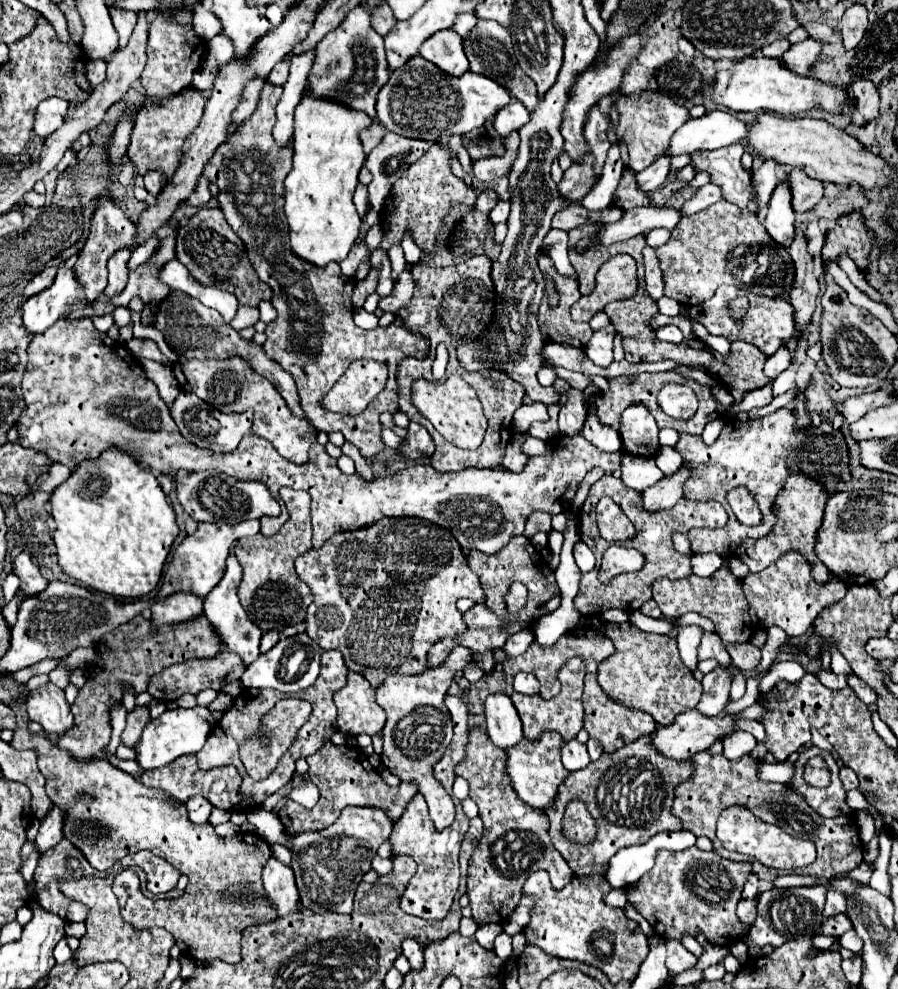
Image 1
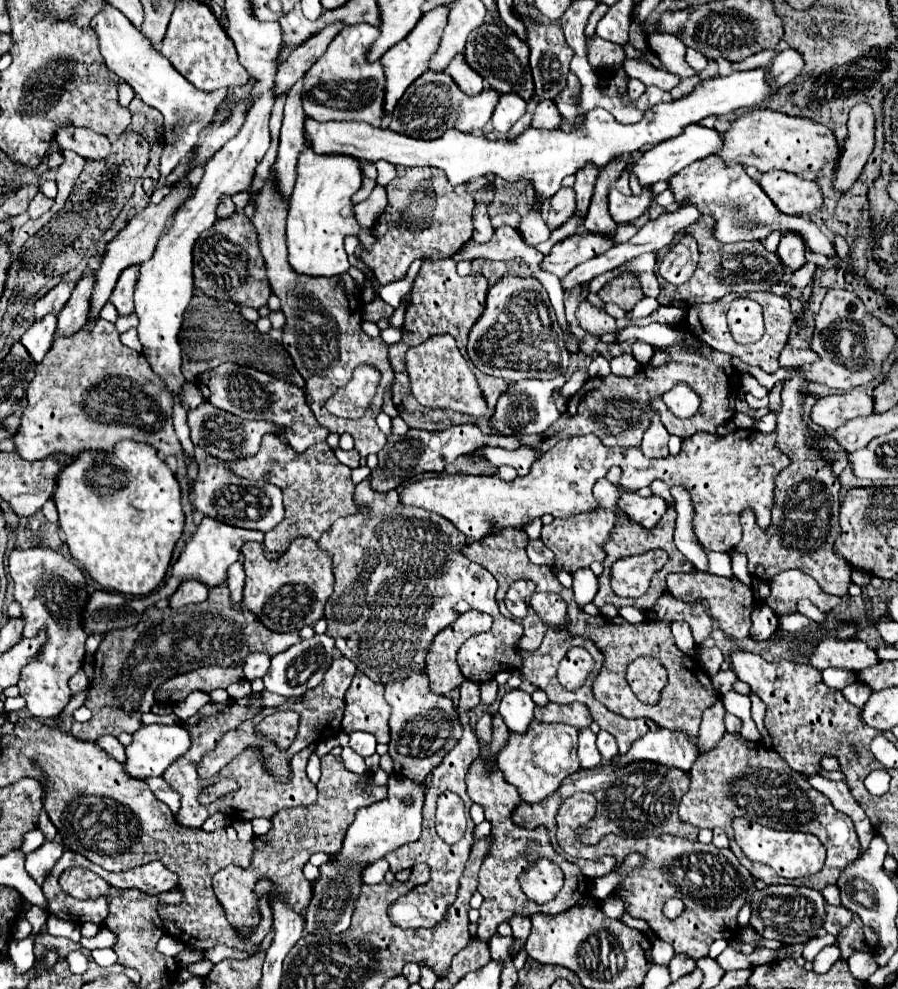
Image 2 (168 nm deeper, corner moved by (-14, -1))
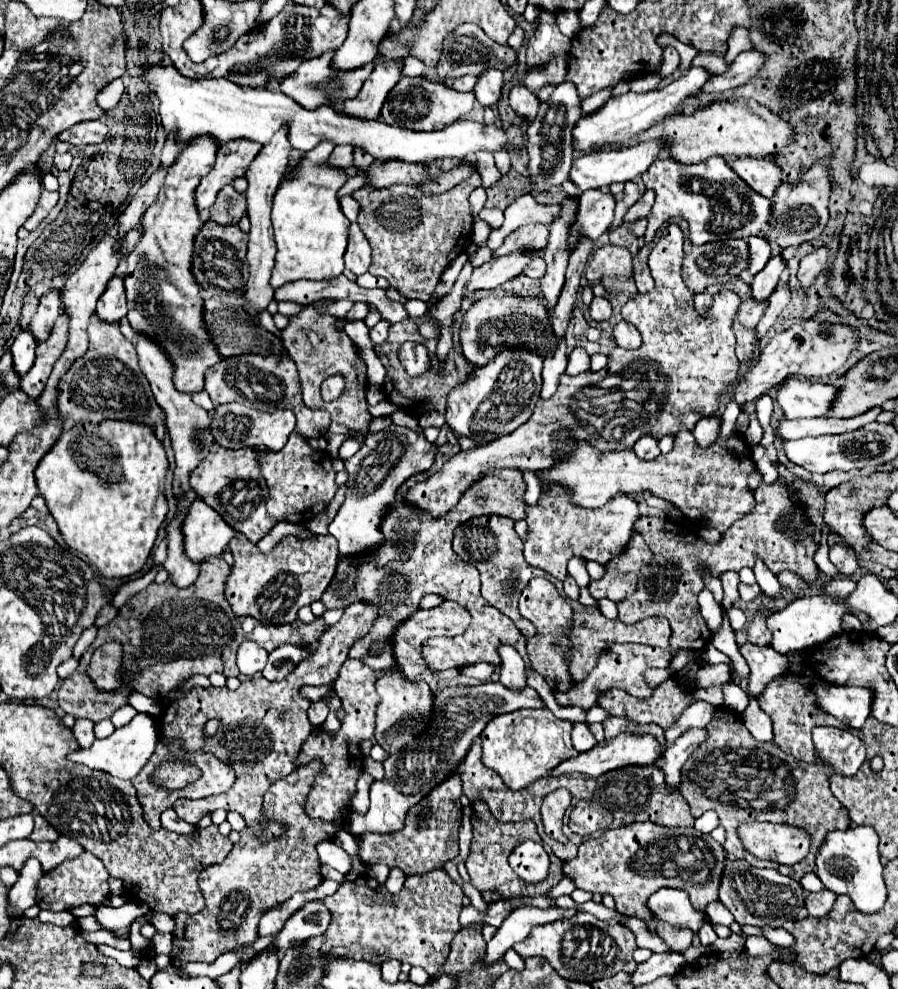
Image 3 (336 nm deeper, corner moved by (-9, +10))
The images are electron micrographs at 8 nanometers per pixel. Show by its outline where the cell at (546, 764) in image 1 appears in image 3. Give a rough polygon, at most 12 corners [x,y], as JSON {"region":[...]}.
{"region":[[547,708],[495,716],[481,762],[509,788],[577,756]]}

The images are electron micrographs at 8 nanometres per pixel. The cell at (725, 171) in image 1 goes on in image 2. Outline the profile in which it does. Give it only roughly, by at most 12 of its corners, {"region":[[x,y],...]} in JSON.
{"region":[[708,155],[670,179],[676,201],[714,215],[722,243],[802,231],[838,257],[816,223],[780,213],[740,163]]}

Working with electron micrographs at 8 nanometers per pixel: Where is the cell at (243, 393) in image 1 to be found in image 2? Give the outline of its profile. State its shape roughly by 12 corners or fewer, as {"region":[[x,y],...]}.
{"region":[[222,363],[196,377],[214,407],[264,419],[296,453],[326,441],[302,389]]}

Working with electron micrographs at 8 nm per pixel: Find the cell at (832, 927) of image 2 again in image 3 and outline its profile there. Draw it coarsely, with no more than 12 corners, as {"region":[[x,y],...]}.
{"region":[[829,890],[809,892],[805,908],[809,916],[825,916],[835,902]]}

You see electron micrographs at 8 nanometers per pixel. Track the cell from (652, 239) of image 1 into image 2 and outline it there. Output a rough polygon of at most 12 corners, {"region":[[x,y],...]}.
{"region":[[686,205],[648,221],[634,239],[606,255],[574,267],[564,289],[620,267],[622,263],[668,247],[688,225],[698,207]]}

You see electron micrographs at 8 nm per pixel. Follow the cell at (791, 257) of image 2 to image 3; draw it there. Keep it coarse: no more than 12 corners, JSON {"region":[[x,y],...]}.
{"region":[[773,256],[751,282],[751,298],[765,302],[785,264]]}

